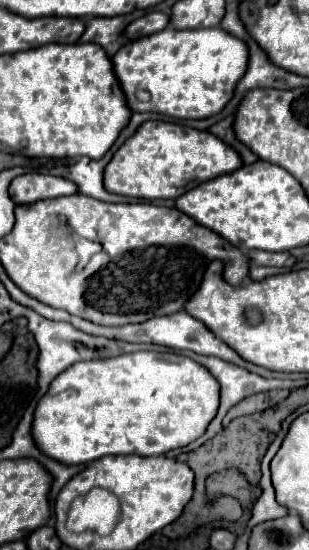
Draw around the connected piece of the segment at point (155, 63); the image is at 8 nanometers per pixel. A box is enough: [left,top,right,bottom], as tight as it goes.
[113,26,249,120]

